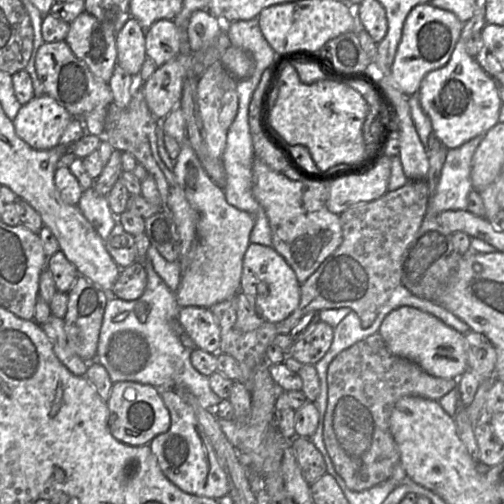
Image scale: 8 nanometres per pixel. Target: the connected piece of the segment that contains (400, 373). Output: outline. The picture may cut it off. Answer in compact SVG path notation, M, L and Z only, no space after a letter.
M379 332L339 353L327 370L328 401L323 440L335 471L355 492L389 479L400 462L389 420L395 403L405 396L438 401L457 386L456 379L434 377L416 363L393 355Z

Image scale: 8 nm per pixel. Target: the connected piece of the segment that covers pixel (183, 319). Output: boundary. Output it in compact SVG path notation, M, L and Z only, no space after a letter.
M182 307L178 320L198 349L211 354L220 352L220 326L209 308Z

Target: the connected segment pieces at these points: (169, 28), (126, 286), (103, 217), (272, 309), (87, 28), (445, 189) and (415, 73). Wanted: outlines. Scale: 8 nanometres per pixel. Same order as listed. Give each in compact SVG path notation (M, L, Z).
M174 20L156 21L146 29L145 41L146 55L157 67L169 62L180 53L181 42Z
M135 261L120 270L119 276L111 289L110 296L125 301L136 300L144 293L146 285L146 270L140 262Z
M92 187L83 191L77 206L105 241L117 223L117 217L110 209L107 197L100 195Z
M250 243L243 259L240 291L252 299L265 321L278 323L288 318L300 303L300 286L295 272L273 247Z
M83 11L70 23L65 41L95 77L109 82L117 65L116 34L109 25Z
M479 135L458 148L448 150L436 191L430 196L426 215L438 216L441 212L448 210L467 209L468 195L473 190L471 182L472 159L484 136Z
M426 4L415 6L406 17L402 38L392 66L392 78L405 94L419 94L423 78L429 72L445 66L460 39L463 23L458 17L444 9Z

